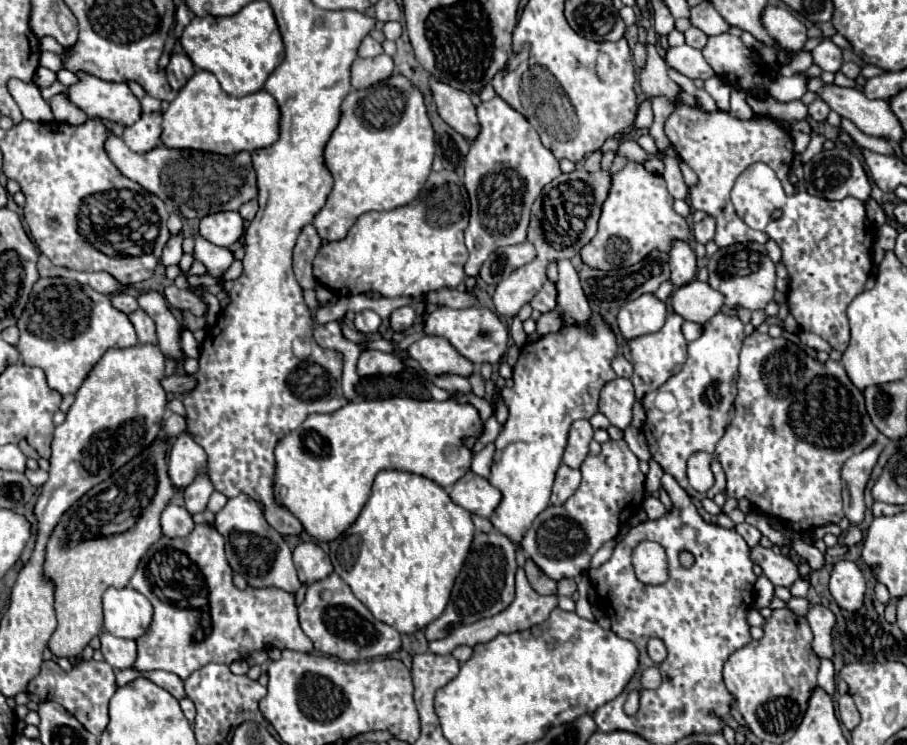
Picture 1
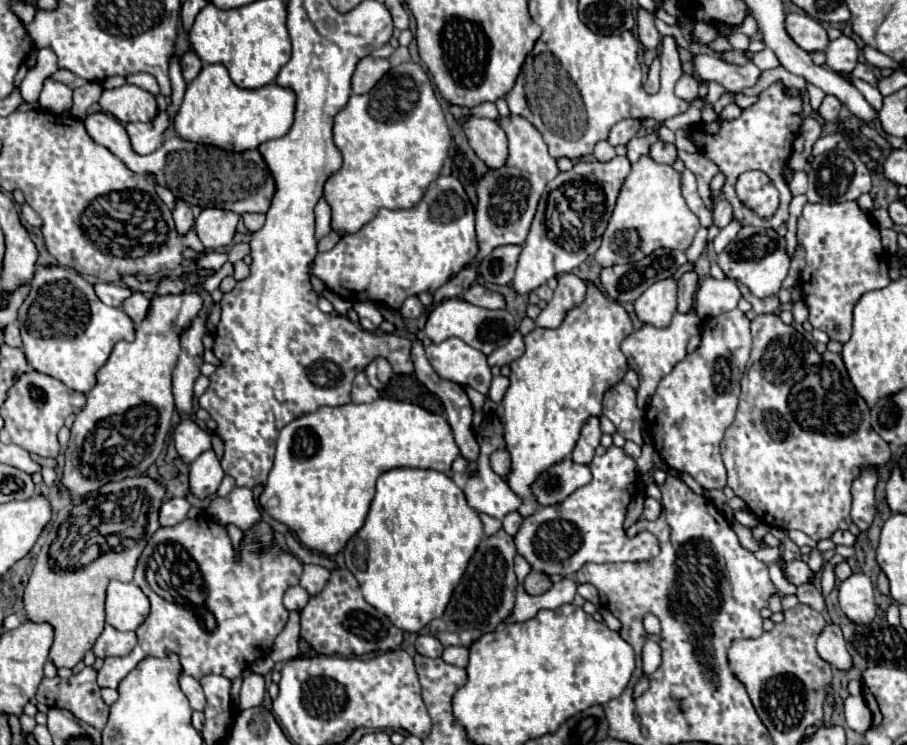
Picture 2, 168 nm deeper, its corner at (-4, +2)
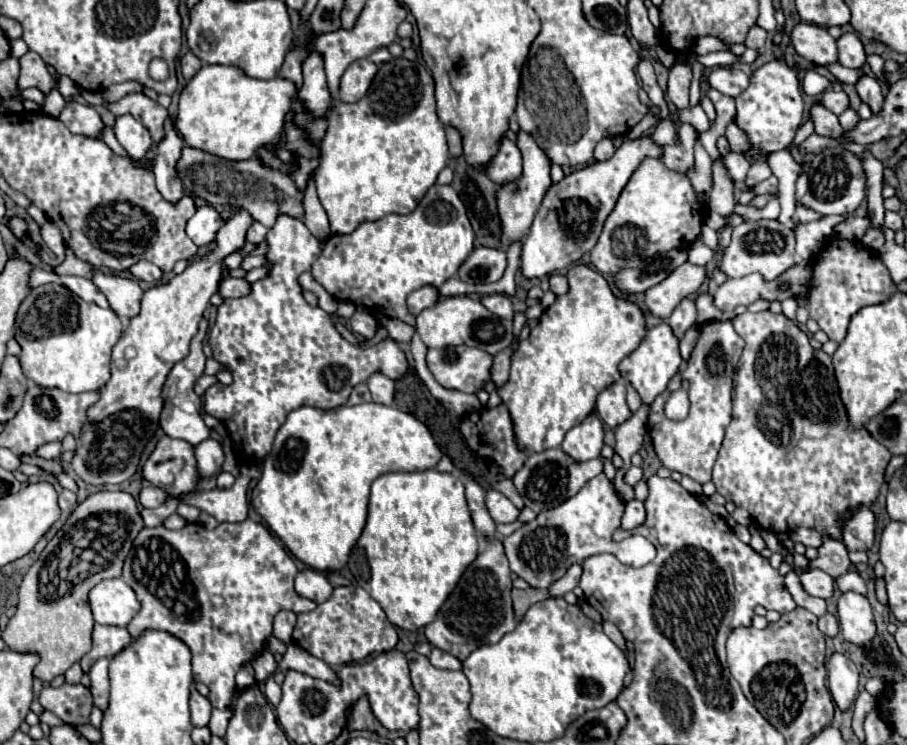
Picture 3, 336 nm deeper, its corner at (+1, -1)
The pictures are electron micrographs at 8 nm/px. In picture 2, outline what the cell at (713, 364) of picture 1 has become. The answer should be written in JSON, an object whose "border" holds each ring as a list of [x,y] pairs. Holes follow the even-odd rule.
{"border":[[[731,310],[705,320],[701,326],[699,348],[661,380],[649,408],[645,410],[647,426],[653,434],[653,444],[659,456],[669,464],[669,468],[691,474],[703,490],[723,488],[727,484],[719,444],[727,426],[735,418],[739,380],[743,378],[735,348],[749,340],[749,320],[741,310]]]}

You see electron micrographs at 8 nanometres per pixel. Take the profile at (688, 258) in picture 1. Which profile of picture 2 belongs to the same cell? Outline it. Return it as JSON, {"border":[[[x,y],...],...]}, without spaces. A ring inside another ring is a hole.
{"border":[[[683,274],[679,278],[679,306],[677,312],[693,312],[693,298],[695,298],[695,290],[697,290],[697,274]]]}

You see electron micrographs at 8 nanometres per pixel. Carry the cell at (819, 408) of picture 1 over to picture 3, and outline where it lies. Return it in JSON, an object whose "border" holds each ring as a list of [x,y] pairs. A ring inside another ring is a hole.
{"border":[[[762,311],[762,313],[742,313],[738,315],[734,321],[732,321],[736,333],[746,341],[746,347],[740,355],[740,361],[738,361],[738,369],[736,369],[736,375],[734,375],[734,411],[732,411],[732,421],[730,425],[726,427],[726,437],[722,441],[722,447],[720,447],[720,455],[716,459],[716,465],[714,465],[714,471],[712,471],[712,483],[716,485],[716,491],[724,497],[724,499],[730,499],[734,501],[736,507],[742,507],[750,513],[752,521],[760,527],[760,529],[766,529],[766,531],[772,531],[772,533],[788,533],[796,527],[808,527],[808,529],[816,529],[820,535],[828,535],[832,537],[834,541],[844,541],[842,539],[842,525],[844,525],[844,515],[858,507],[860,503],[868,503],[872,505],[874,499],[878,497],[878,491],[880,491],[880,485],[884,483],[884,471],[888,467],[888,461],[890,461],[890,451],[886,451],[886,447],[882,447],[876,439],[870,437],[870,433],[860,427],[860,429],[854,429],[850,425],[850,419],[848,419],[848,411],[840,399],[840,389],[838,389],[838,383],[836,383],[836,377],[834,377],[834,367],[832,367],[832,357],[826,355],[822,349],[812,349],[810,343],[808,343],[808,337],[804,331],[798,329],[798,325],[794,321],[788,321],[784,315],[774,315],[772,311]]]}

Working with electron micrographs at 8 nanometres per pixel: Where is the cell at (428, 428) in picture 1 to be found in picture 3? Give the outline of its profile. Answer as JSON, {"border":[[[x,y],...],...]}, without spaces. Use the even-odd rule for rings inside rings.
{"border":[[[360,403],[360,405],[354,405],[354,407],[342,405],[342,407],[336,407],[336,409],[330,409],[330,411],[316,409],[316,407],[300,407],[300,409],[294,409],[288,415],[286,423],[276,433],[274,447],[272,447],[268,459],[264,461],[262,479],[258,481],[258,485],[252,491],[252,507],[256,509],[256,513],[260,517],[264,517],[264,521],[268,523],[268,527],[282,539],[282,543],[290,549],[290,553],[296,559],[300,559],[302,563],[306,563],[306,565],[310,565],[310,567],[314,567],[318,571],[338,571],[348,561],[350,549],[354,547],[354,543],[358,541],[358,537],[360,537],[360,533],[364,529],[366,511],[368,511],[368,495],[370,495],[372,481],[376,477],[380,477],[384,473],[392,473],[392,471],[424,471],[424,469],[434,469],[440,459],[442,459],[442,451],[438,449],[438,445],[436,445],[430,429],[424,423],[420,423],[414,415],[404,413],[398,407],[380,405],[380,403]]]}

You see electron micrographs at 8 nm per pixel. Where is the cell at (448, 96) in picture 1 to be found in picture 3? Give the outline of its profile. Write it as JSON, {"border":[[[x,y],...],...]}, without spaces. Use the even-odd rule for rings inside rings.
{"border":[[[502,137],[496,155],[484,167],[494,183],[506,183],[506,179],[518,179],[518,175],[522,175],[522,155],[514,141]]]}

